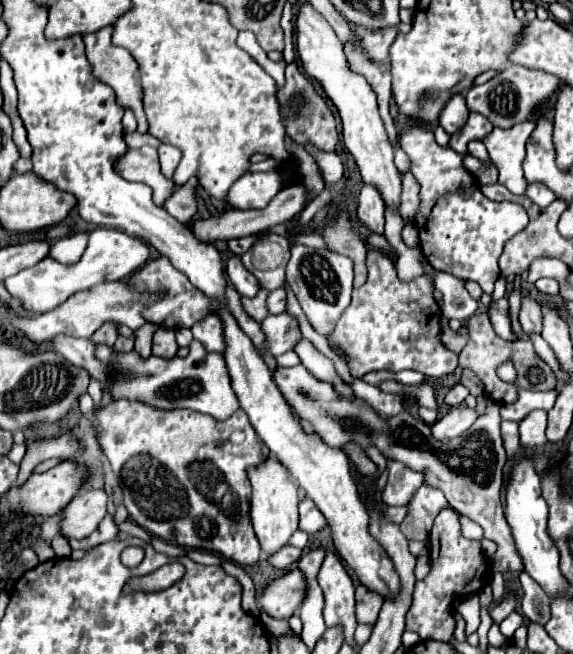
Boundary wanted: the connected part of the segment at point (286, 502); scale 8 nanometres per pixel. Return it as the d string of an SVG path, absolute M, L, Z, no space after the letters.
M268 457L258 467L250 467L248 477L252 483L250 519L264 555L272 555L280 547L288 545L290 535L298 529L298 503L302 499L302 491L296 481L292 481L288 469L284 469L284 465L274 457Z

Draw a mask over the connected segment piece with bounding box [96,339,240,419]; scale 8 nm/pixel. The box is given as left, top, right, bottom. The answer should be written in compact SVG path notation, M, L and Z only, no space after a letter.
M196 339L190 343L190 355L188 357L174 357L174 359L162 359L162 357L148 357L142 359L136 355L136 351L114 355L112 347L96 345L96 357L100 361L116 363L122 371L122 377L110 385L110 391L114 399L138 399L148 405L160 407L160 409L176 409L186 407L200 411L204 415L210 415L214 419L226 419L236 409L240 409L236 393L230 385L230 375L226 369L226 361L220 353L208 353Z

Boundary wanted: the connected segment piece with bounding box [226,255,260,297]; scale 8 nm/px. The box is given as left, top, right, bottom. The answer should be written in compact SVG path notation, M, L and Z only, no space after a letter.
M232 255L226 263L226 273L228 273L228 279L230 283L236 287L236 291L242 295L242 297L254 297L258 293L258 281L256 277L252 277L252 273L248 273L248 269L242 265L240 257L238 255Z

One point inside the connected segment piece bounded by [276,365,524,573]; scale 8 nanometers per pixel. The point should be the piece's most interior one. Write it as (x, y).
(468, 469)

